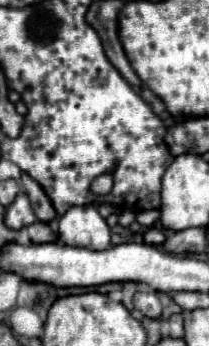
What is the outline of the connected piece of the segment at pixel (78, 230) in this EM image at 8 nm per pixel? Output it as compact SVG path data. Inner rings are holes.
M95 206L69 208L59 218L59 240L67 246L105 250L111 246L111 230Z

